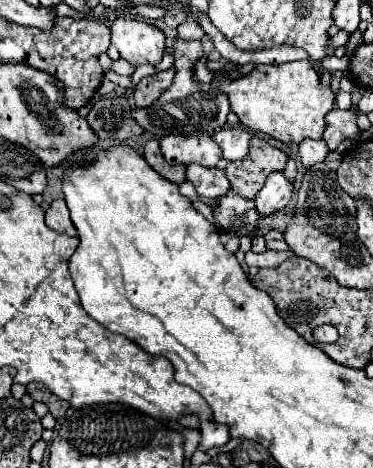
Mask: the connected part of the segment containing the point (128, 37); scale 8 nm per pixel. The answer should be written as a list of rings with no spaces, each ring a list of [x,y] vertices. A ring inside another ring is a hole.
[[[117,18],[111,24],[111,44],[133,66],[157,64],[165,52],[165,34],[147,22]]]

